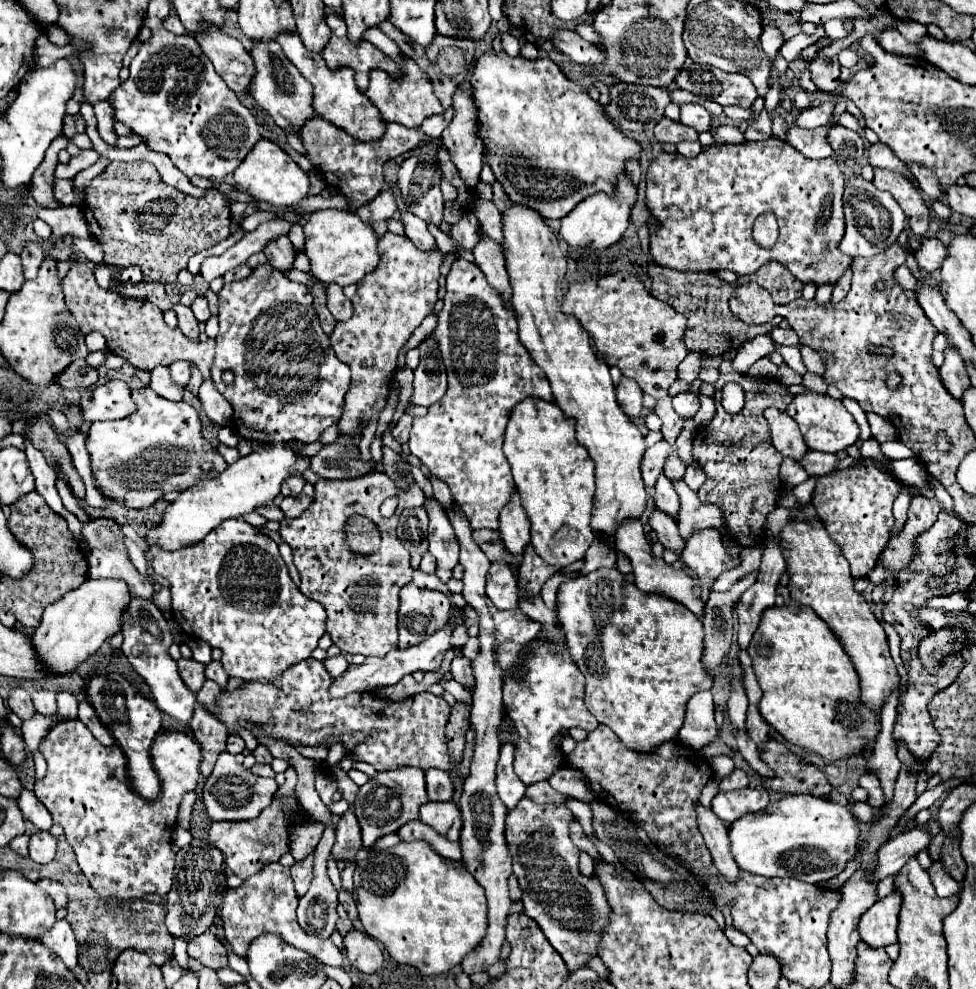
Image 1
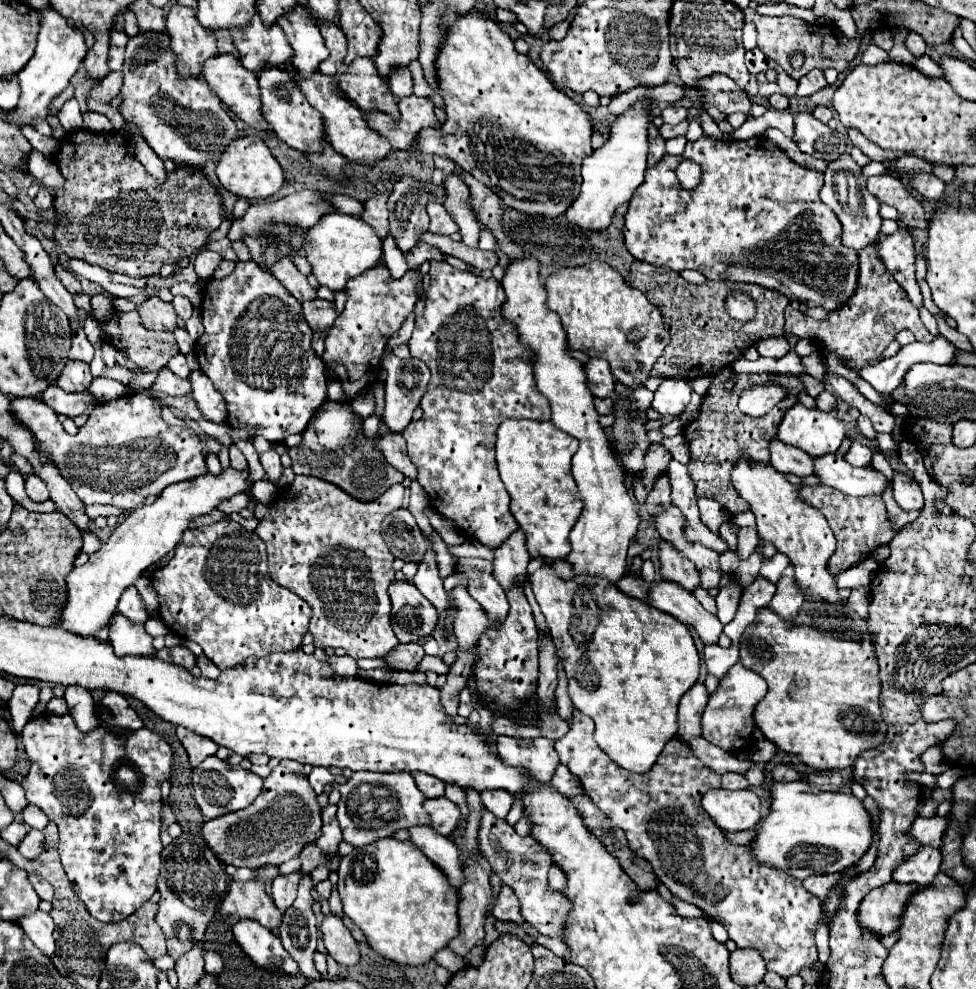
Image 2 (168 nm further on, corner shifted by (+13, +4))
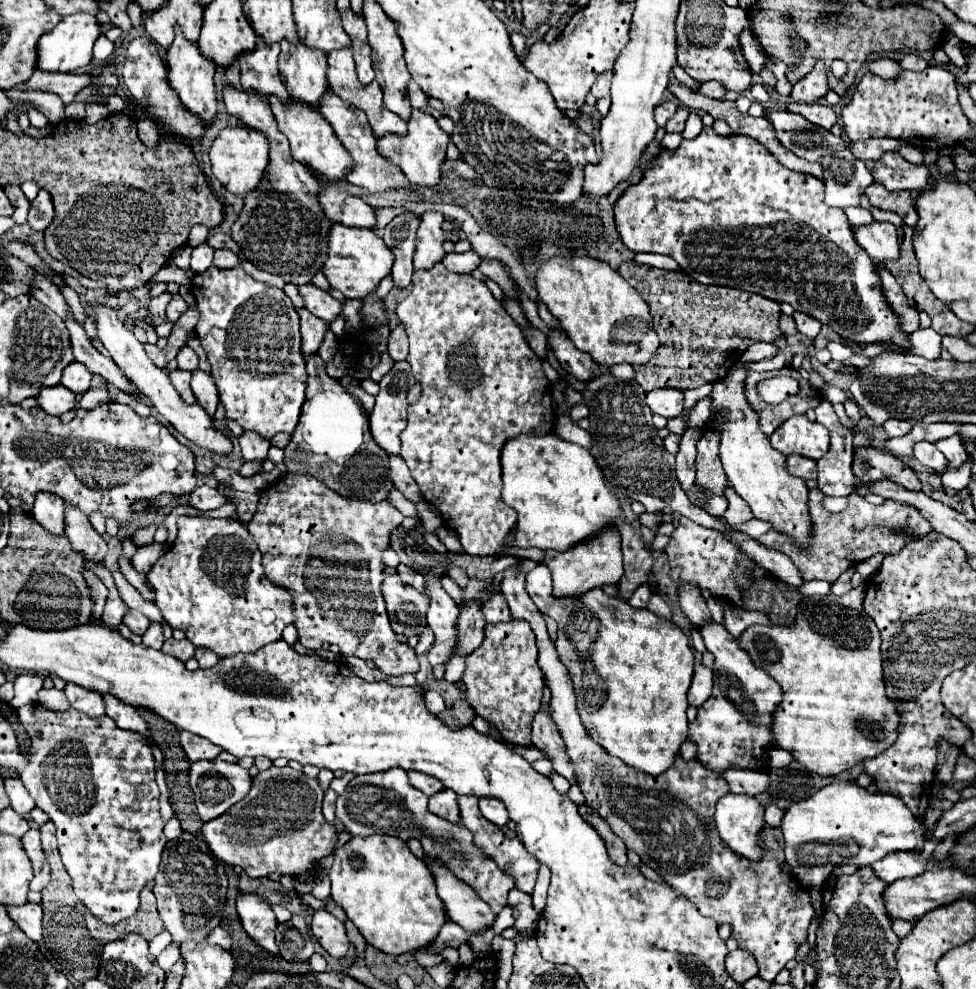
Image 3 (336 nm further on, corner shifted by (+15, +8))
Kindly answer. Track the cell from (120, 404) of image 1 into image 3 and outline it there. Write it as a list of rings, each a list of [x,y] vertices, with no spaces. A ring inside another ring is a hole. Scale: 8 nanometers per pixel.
[[[61,384],[53,386],[53,388],[43,388],[43,392],[39,392],[39,396],[37,396],[37,402],[51,416],[61,416],[61,414],[73,410],[77,404],[75,394],[69,392]]]

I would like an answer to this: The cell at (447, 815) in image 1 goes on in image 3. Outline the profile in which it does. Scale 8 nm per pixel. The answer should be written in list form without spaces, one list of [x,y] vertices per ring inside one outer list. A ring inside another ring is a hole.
[[[441,790],[437,792],[437,796],[429,798],[429,810],[445,820],[451,822],[459,822],[459,808],[457,808],[457,794],[451,790]]]

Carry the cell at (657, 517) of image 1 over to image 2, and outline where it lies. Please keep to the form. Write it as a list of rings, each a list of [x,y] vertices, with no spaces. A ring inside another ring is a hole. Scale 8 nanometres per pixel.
[[[659,540],[659,572],[665,580],[673,580],[687,590],[699,584],[699,572],[671,542]]]

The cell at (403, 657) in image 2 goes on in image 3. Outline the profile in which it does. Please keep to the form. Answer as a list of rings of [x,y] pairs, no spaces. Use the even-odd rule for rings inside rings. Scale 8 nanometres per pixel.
[[[427,628],[427,630],[423,630],[421,636],[419,636],[419,644],[415,646],[415,652],[417,652],[417,654],[425,654],[425,652],[431,648],[431,644],[433,644],[433,632]]]

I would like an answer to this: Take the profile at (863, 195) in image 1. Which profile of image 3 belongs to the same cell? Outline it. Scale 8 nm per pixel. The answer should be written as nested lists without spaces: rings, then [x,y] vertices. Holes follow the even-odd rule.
[[[841,150],[835,156],[823,156],[821,166],[825,174],[825,202],[841,210],[859,206],[865,188],[873,182],[865,162],[849,150]]]

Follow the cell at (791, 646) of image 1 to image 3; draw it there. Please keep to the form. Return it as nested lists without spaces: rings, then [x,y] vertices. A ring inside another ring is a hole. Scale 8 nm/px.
[[[853,588],[849,594],[845,596],[833,596],[833,594],[825,594],[825,596],[811,596],[811,598],[803,598],[803,602],[799,604],[799,612],[797,612],[797,622],[793,626],[763,626],[763,624],[753,624],[749,626],[741,638],[739,638],[739,646],[751,656],[753,664],[757,668],[761,668],[763,672],[767,672],[771,678],[775,678],[779,682],[779,686],[783,688],[783,702],[779,704],[777,712],[773,714],[773,734],[775,740],[779,744],[779,748],[791,752],[791,756],[801,762],[809,772],[819,774],[819,776],[837,776],[849,768],[853,768],[855,764],[867,760],[867,758],[875,758],[877,754],[881,754],[883,750],[887,750],[895,740],[895,730],[899,726],[899,714],[895,710],[895,706],[891,704],[887,692],[885,692],[885,682],[883,682],[883,660],[881,660],[881,634],[879,628],[875,626],[875,622],[867,616],[867,612],[863,610],[863,596],[865,590],[863,588]]]

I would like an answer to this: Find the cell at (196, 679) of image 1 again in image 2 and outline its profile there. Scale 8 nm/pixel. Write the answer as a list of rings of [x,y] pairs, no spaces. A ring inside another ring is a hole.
[[[173,646],[173,648],[163,648],[157,650],[157,658],[175,666],[181,666],[185,670],[193,670],[195,668],[195,654],[191,650],[187,650],[185,646]]]

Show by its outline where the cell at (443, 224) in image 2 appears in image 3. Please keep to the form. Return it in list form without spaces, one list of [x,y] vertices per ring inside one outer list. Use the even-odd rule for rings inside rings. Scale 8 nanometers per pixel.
[[[427,212],[421,218],[415,238],[415,256],[413,264],[417,270],[429,270],[433,264],[445,258],[443,250],[445,230],[443,230],[443,216],[439,212]]]

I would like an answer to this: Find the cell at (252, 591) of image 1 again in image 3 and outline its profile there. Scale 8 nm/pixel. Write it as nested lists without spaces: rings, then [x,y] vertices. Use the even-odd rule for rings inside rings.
[[[179,516],[177,528],[177,540],[147,574],[147,580],[155,590],[155,606],[169,626],[183,630],[195,646],[209,648],[219,658],[235,656],[239,652],[257,652],[261,646],[281,640],[283,628],[293,624],[291,596],[285,588],[273,586],[263,574],[261,552],[247,528],[235,518],[205,516]]]

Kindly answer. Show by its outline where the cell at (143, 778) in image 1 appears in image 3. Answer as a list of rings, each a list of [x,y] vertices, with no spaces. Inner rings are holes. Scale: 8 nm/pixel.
[[[105,694],[103,696],[105,700],[105,708],[107,708],[107,716],[115,720],[115,724],[119,728],[125,728],[125,730],[131,730],[131,732],[139,732],[139,734],[145,734],[145,736],[151,736],[151,730],[147,726],[147,722],[139,716],[137,708]]]

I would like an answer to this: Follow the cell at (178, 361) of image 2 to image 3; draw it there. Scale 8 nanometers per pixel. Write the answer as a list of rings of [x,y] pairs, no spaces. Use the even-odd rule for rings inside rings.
[[[189,346],[181,348],[181,352],[177,354],[177,362],[179,362],[179,368],[181,368],[181,370],[195,372],[195,370],[199,368],[199,358],[197,358],[197,354],[195,354]]]

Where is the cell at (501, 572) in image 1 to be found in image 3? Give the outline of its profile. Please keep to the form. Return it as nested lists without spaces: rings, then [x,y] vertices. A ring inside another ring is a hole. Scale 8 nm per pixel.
[[[501,592],[493,594],[491,600],[483,604],[483,614],[485,614],[485,620],[489,624],[499,624],[499,622],[509,622],[511,620],[509,606],[505,604],[505,598],[501,596]]]

